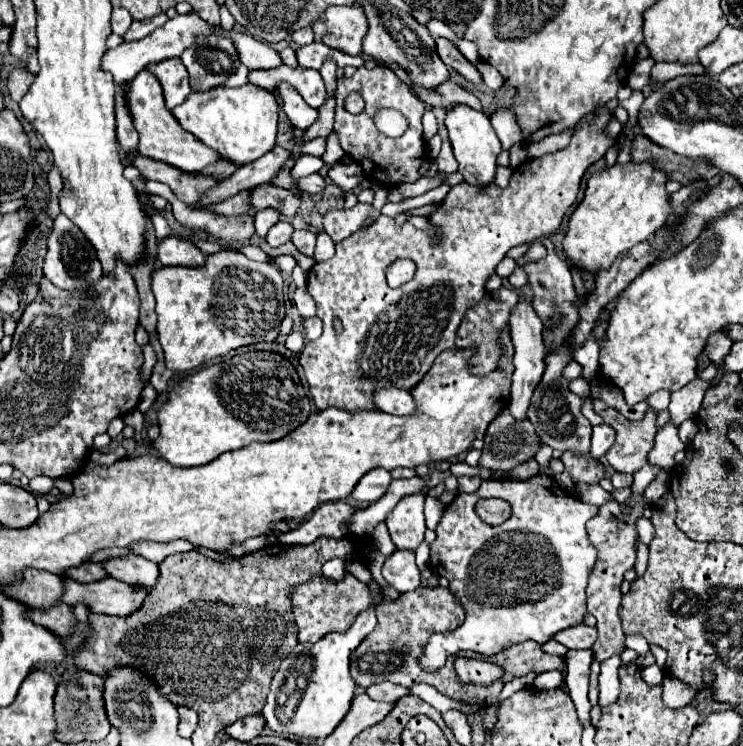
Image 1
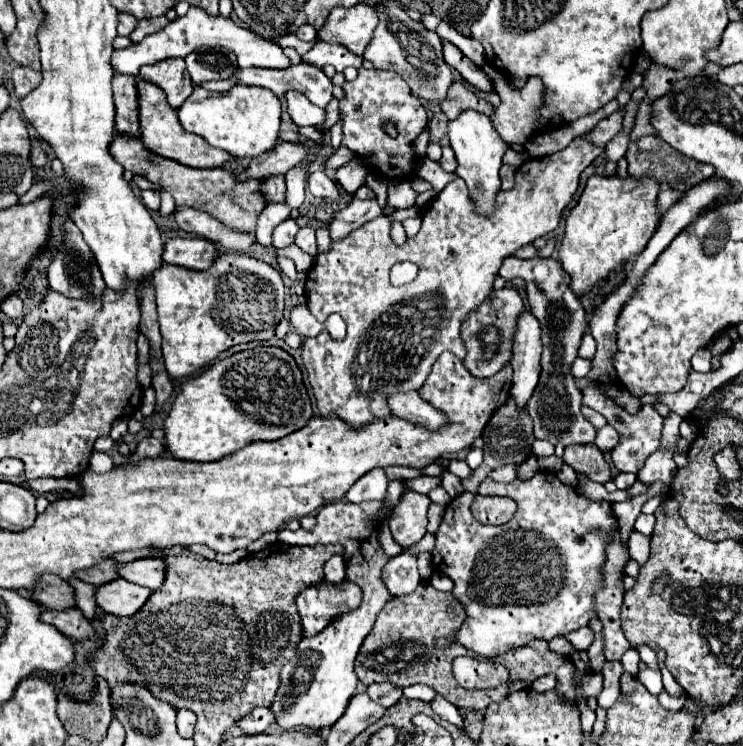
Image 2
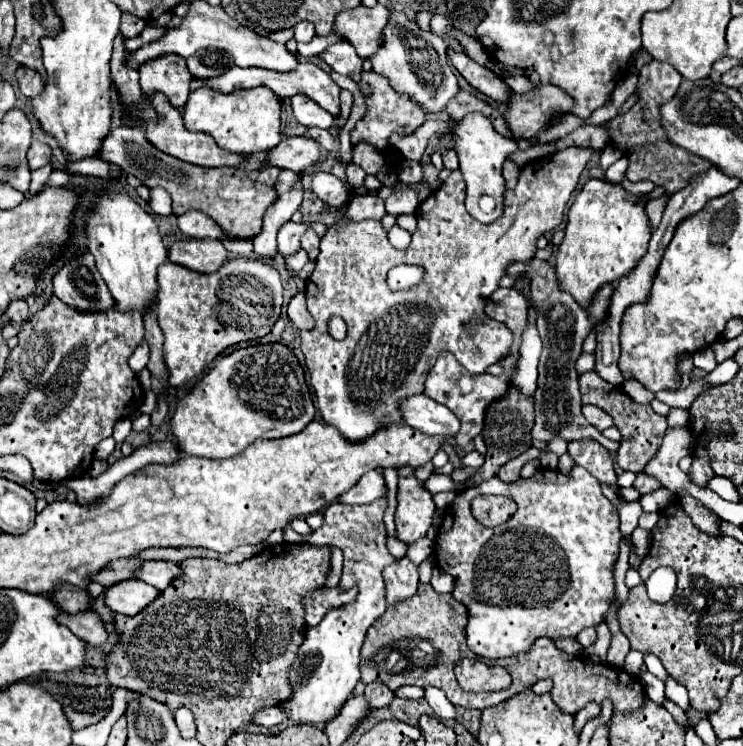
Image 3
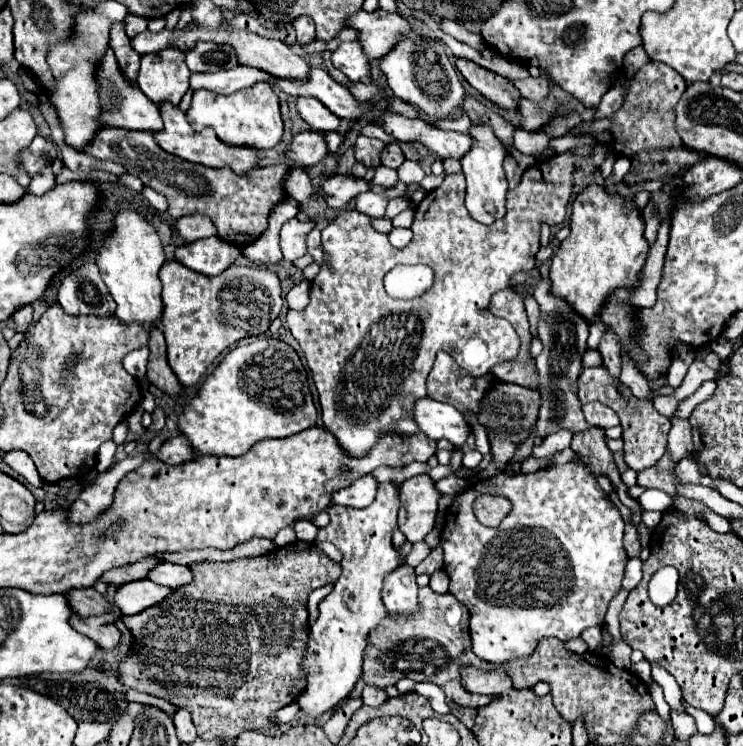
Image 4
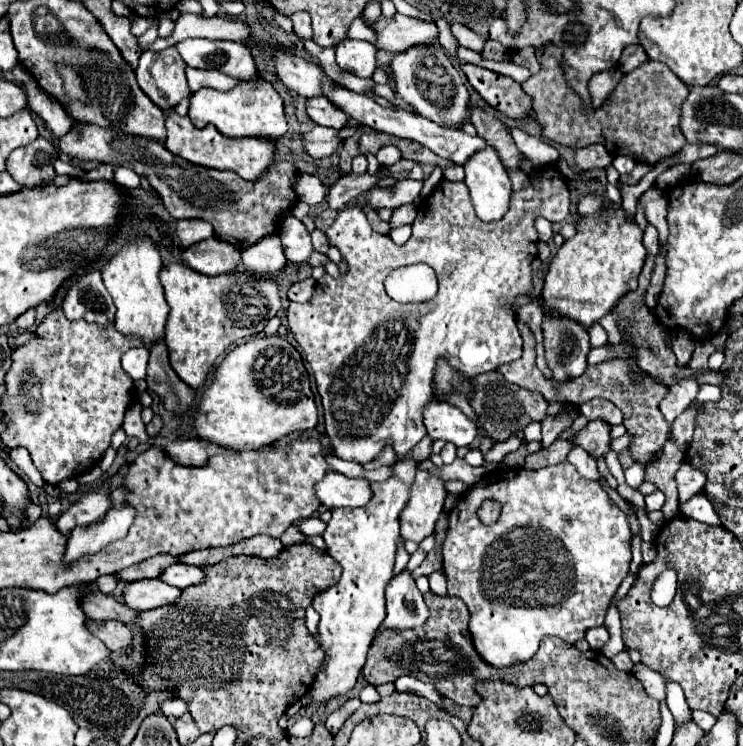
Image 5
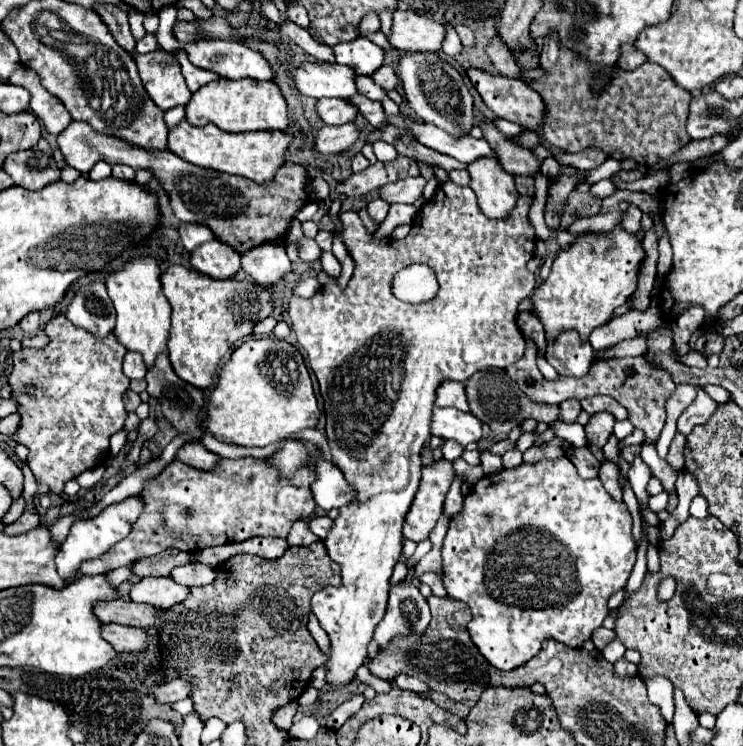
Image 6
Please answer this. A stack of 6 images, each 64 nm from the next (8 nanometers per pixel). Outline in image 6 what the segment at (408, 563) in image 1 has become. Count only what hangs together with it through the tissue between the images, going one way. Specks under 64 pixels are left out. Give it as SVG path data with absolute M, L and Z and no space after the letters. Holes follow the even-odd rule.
M402 580L390 586L388 610L384 620L376 626L374 640L378 642L378 646L384 646L388 644L388 640L392 640L392 636L424 632L428 624L430 608L426 598L412 582Z

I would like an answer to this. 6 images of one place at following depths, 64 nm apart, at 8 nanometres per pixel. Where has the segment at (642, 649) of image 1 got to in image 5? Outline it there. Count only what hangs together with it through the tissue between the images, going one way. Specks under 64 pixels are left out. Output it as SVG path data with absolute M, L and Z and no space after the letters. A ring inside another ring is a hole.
M664 678L664 682L666 682L666 704L668 704L668 708L672 710L674 720L676 720L676 722L690 720L692 716L690 716L690 708L688 708L688 704L686 704L686 698L684 698L682 688L680 688L676 682L672 682L670 678Z

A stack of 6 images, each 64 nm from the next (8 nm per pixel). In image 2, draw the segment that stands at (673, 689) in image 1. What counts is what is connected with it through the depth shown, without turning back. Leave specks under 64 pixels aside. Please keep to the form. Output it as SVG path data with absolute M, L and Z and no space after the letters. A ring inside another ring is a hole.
M662 690L662 694L660 694L658 698L660 698L660 704L662 704L666 710L672 710L672 712L682 710L682 706L684 706L684 702L686 702L686 696L676 698L676 696L670 696L666 690Z

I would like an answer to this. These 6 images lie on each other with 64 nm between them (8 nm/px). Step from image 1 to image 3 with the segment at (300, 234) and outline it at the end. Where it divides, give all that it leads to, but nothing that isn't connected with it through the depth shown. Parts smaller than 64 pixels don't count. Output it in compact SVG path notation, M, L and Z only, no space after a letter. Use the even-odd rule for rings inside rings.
M308 228L302 238L300 238L300 246L308 252L310 260L314 260L318 256L318 250L320 250L320 238L316 236L316 232L312 228Z

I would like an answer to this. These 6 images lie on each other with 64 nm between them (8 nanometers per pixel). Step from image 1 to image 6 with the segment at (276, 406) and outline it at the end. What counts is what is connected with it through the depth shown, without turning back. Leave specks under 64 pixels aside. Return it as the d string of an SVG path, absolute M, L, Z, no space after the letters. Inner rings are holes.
M264 336L264 338L250 338L242 342L230 356L230 360L222 366L218 384L212 388L204 418L204 428L220 440L226 440L236 446L268 446L272 442L278 442L282 438L288 438L294 432L300 432L304 428L316 428L318 424L318 404L312 390L310 374L304 366L302 354L288 344L286 340Z

